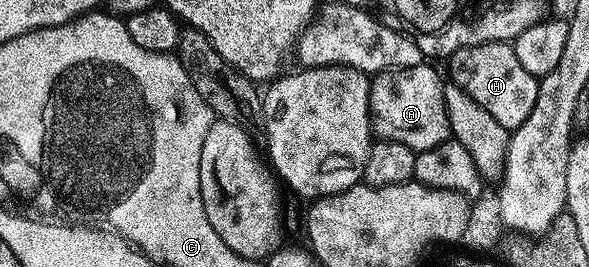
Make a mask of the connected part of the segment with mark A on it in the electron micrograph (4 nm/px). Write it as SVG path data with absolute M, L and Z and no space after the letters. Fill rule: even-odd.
M425 62L409 68L389 68L387 72L377 72L371 77L368 90L368 111L372 118L372 131L381 141L401 143L415 153L430 150L443 140L449 139L448 111L444 97L445 81L435 72L431 63Z

